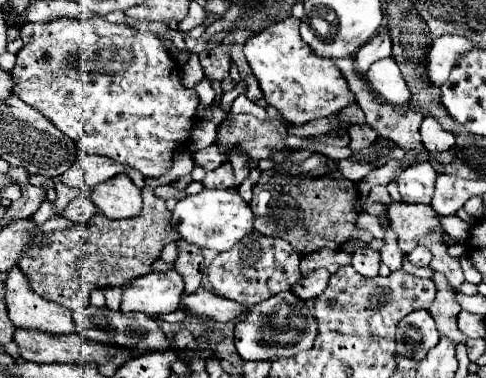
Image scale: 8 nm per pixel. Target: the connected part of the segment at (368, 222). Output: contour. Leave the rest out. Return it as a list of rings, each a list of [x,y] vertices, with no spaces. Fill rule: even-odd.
[[[361,211],[361,213],[359,213],[359,229],[369,231],[369,233],[371,233],[373,237],[377,237],[377,239],[381,239],[381,237],[385,235],[385,231],[383,231],[383,227],[379,225],[377,217],[373,217],[373,215],[365,213],[365,211]]]

